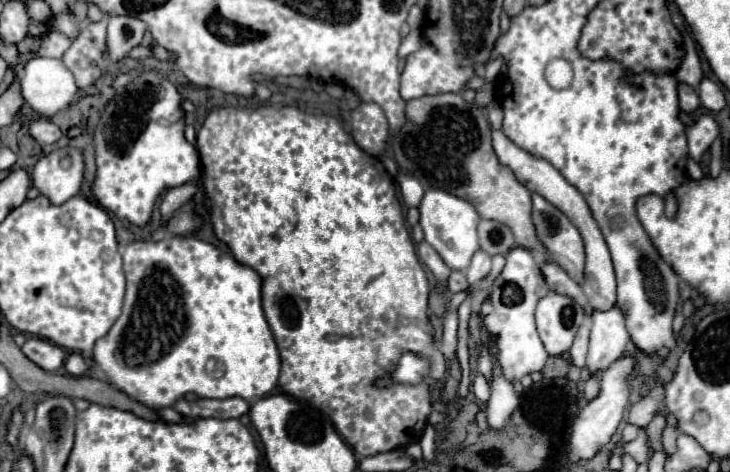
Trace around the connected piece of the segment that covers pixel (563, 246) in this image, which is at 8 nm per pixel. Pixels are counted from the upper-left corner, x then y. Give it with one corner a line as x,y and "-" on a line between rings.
532,193
532,219
540,241
548,249
548,259
566,269
574,281
582,283
584,243
580,231
538,193

